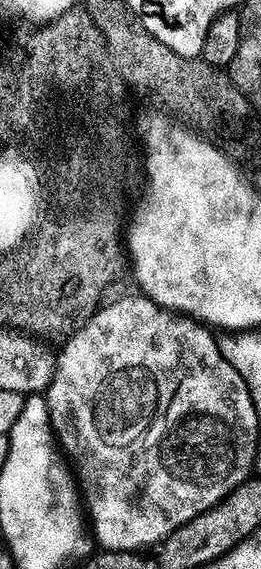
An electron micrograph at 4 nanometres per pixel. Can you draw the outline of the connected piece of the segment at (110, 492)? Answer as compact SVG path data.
M135 294L129 299L120 299L109 307L101 306L71 336L73 339L65 345L64 352L60 355L56 376L53 379L51 376L46 387L48 417L52 422L51 434L62 448L63 454L72 458L71 466L90 520L91 534L95 542L97 539L101 543L100 547L105 552L139 552L139 547L156 543L159 539L159 543L167 540L177 528L196 518L196 499L178 499L180 495L196 495L192 487L174 483L168 477L162 479L160 471L154 485L156 449L148 447L148 441L156 439L158 429L154 425L174 425L170 421L176 421L186 411L216 413L216 405L234 405L233 392L228 392L223 377L212 368L225 366L217 340L210 335L212 333L191 318L159 307L147 295Z

